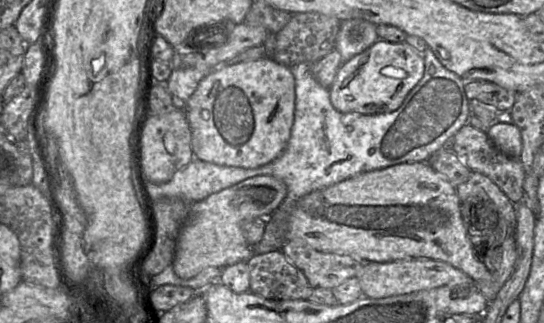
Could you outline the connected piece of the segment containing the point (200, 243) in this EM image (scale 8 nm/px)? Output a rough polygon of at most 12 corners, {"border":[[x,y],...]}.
{"border":[[260,175],[191,204],[173,269],[190,279],[253,254],[244,225],[285,183]]}

